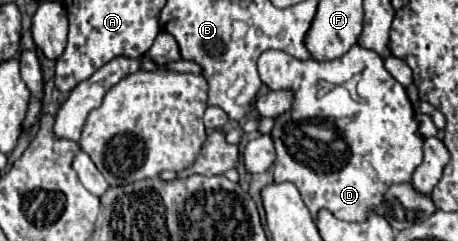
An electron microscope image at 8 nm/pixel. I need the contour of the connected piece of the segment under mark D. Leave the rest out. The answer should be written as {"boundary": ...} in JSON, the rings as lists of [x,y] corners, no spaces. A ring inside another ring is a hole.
{"boundary":[[[353,45],[343,57],[333,61],[301,61],[283,51],[265,51],[257,63],[261,81],[269,87],[269,91],[291,91],[293,103],[289,111],[275,119],[275,127],[271,131],[271,139],[275,143],[275,181],[291,181],[297,185],[305,205],[311,215],[317,217],[319,209],[329,209],[343,221],[363,221],[369,211],[377,209],[381,203],[381,195],[393,183],[411,181],[413,171],[423,161],[423,137],[419,135],[419,127],[415,121],[415,111],[411,101],[407,99],[405,87],[399,85],[383,67],[383,59],[369,49]],[[355,73],[367,77],[367,89],[359,91],[363,103],[363,111],[357,113],[349,123],[333,123],[319,119],[319,93],[329,87],[341,85],[349,81]]]}

